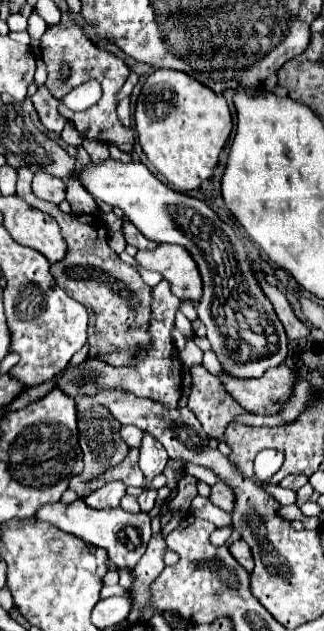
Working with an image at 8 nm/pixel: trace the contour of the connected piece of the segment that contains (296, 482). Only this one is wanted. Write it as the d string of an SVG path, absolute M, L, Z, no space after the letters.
M290 475L290 477L286 477L280 485L286 487L286 489L296 491L296 489L300 489L300 487L306 485L306 483L308 483L308 477L304 477L304 475Z

